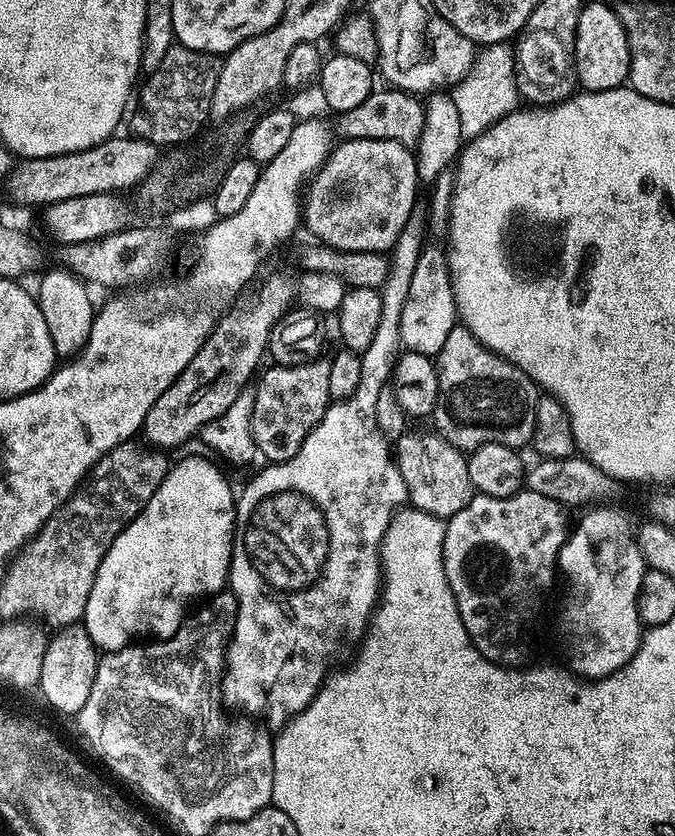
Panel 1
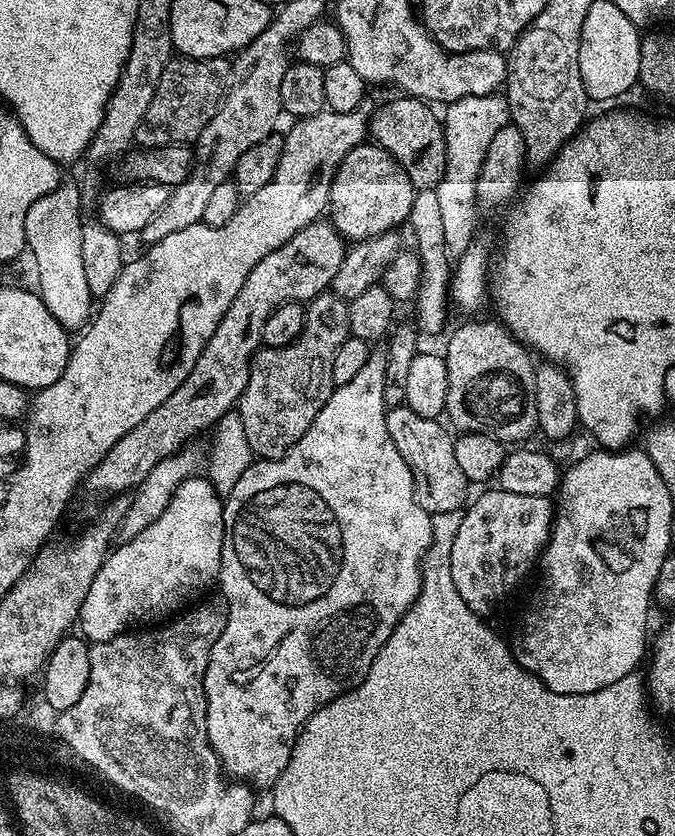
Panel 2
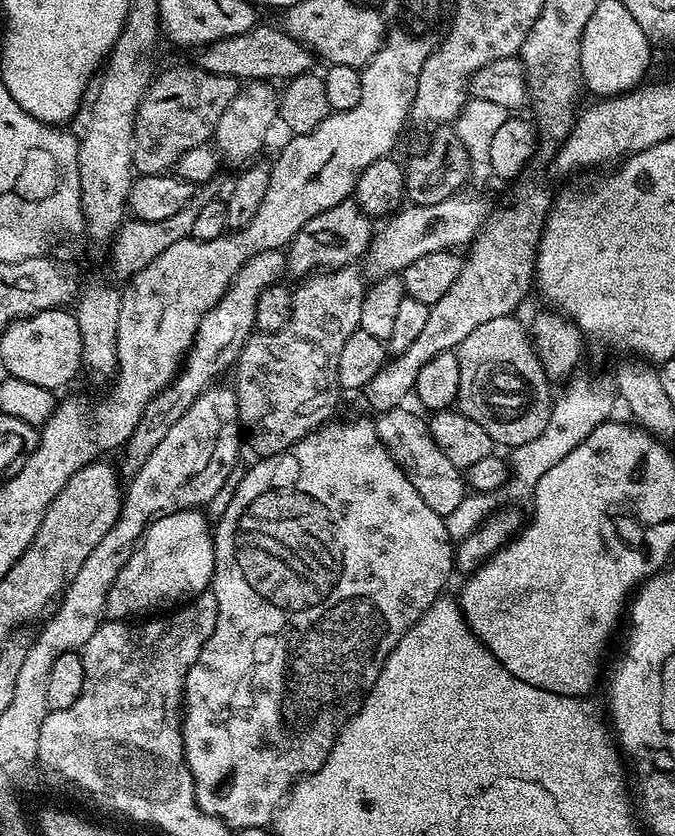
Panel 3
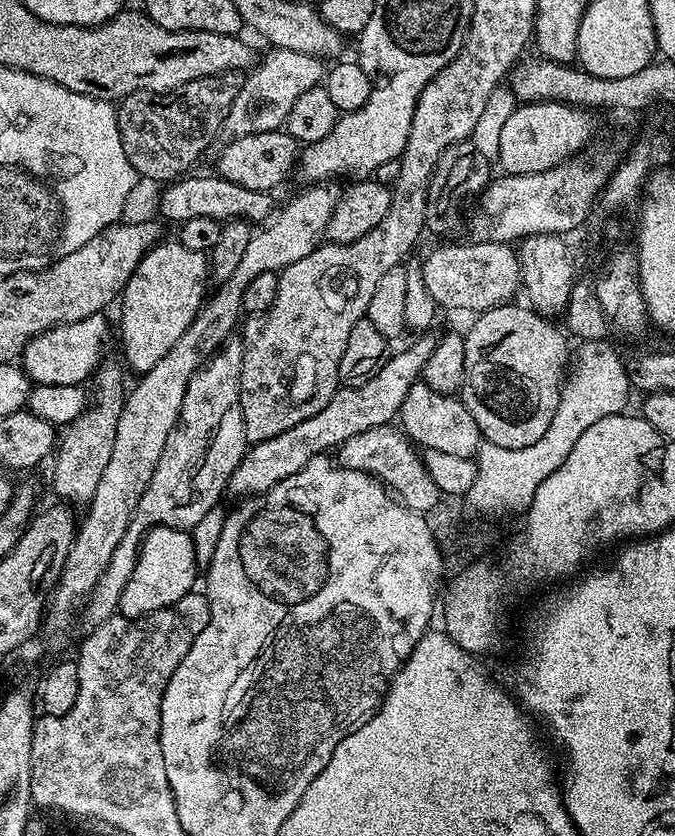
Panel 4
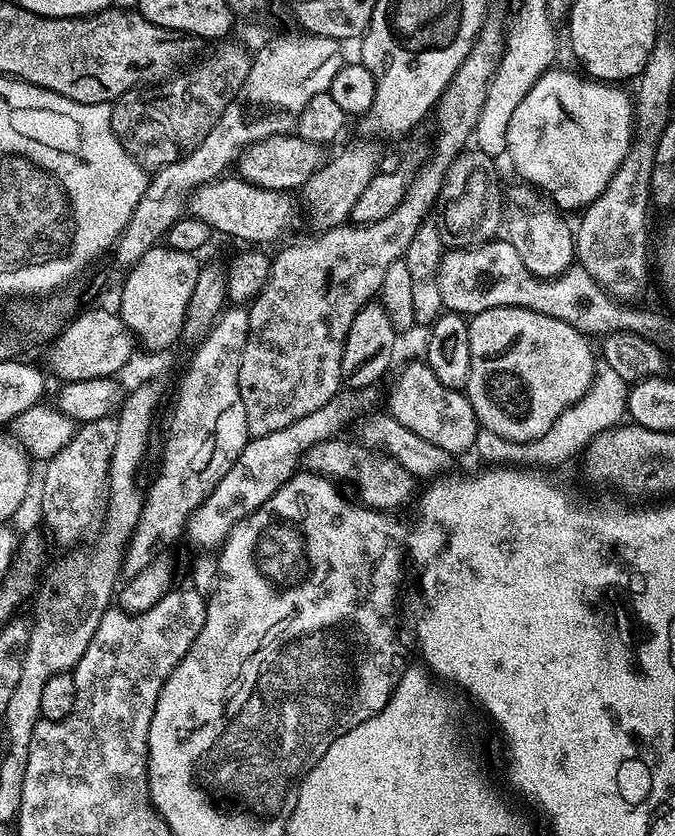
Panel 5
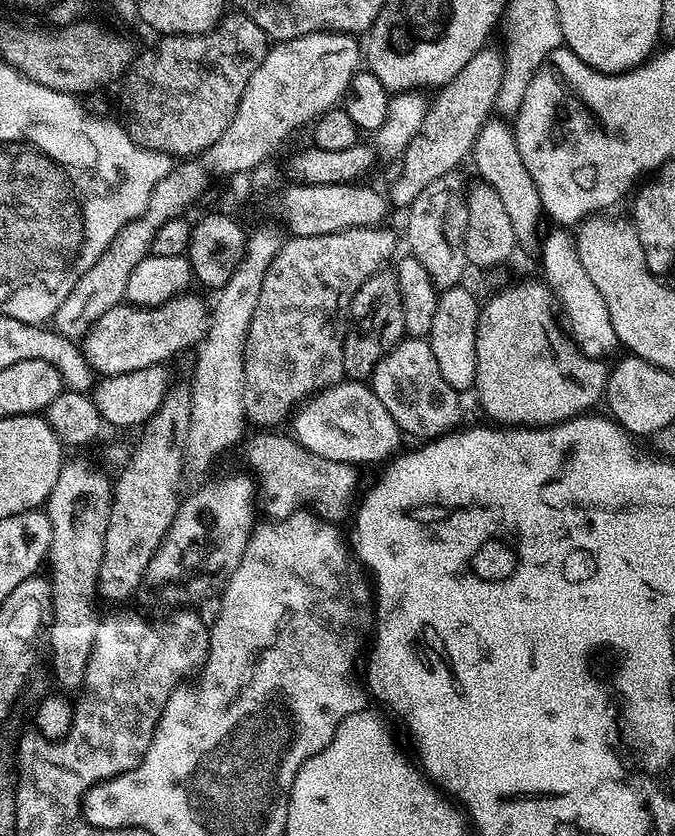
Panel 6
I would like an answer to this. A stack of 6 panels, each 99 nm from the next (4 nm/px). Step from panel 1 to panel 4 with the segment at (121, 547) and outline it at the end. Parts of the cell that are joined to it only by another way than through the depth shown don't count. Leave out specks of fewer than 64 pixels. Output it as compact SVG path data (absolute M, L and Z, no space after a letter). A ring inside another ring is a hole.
M152 528L144 535L134 574L120 595L119 615L136 620L140 616L149 616L151 612L171 608L197 587L196 572L198 565L191 535L182 528Z

